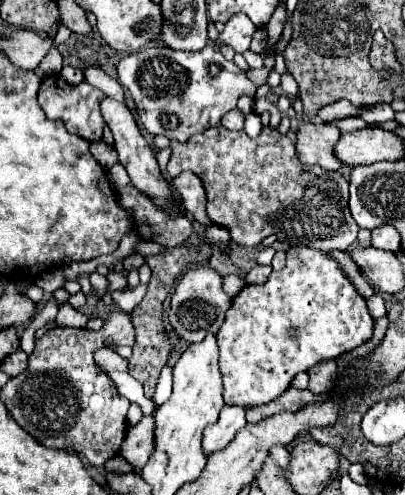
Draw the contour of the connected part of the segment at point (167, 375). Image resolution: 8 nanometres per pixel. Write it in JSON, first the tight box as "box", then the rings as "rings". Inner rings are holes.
{"box":[153,365,173,405],"rings":[[[165,365],[161,371],[161,377],[159,377],[153,401],[157,405],[163,405],[171,397],[171,389],[173,389],[173,365]]]}

